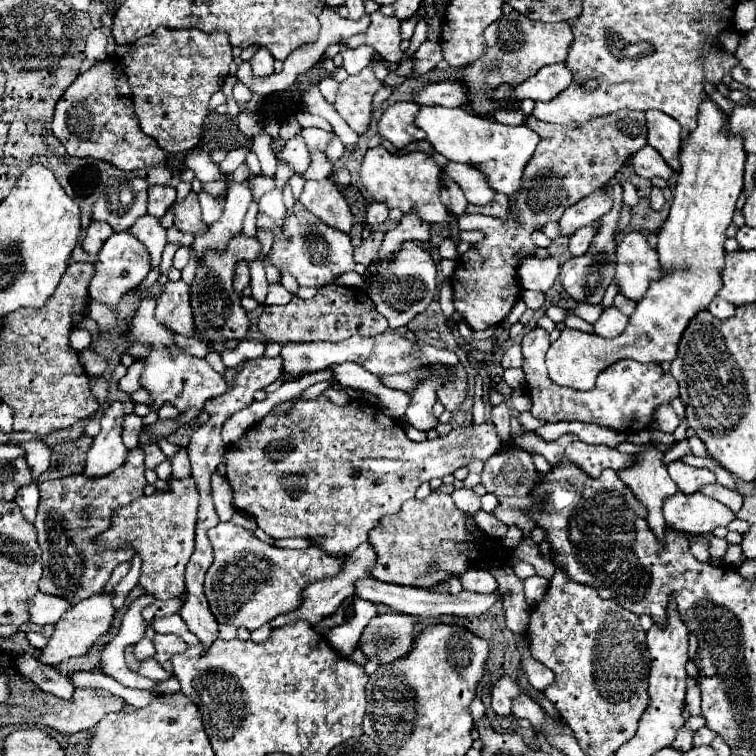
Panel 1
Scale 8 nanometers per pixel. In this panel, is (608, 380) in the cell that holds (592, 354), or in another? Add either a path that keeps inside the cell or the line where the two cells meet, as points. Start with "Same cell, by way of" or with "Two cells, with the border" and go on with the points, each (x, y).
Two cells, with the border (566, 387), (588, 391), (595, 386), (598, 374), (601, 374), (602, 370), (605, 370), (608, 366), (623, 360), (644, 363)

